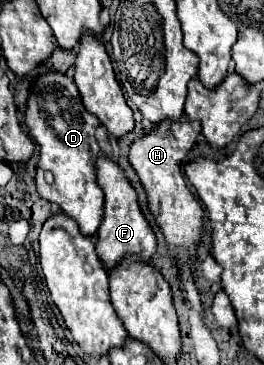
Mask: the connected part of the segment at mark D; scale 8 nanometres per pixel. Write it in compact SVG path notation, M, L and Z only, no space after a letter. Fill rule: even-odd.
M55 70L37 76L27 98L25 124L39 146L35 178L39 196L59 204L65 214L73 216L85 236L95 234L103 220L103 190L95 180L95 160L99 156L95 128L99 120L81 104L73 78Z

